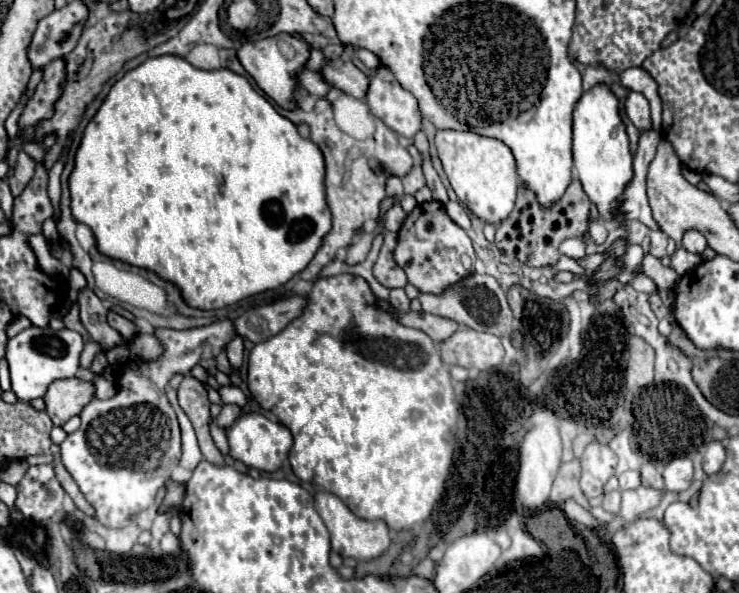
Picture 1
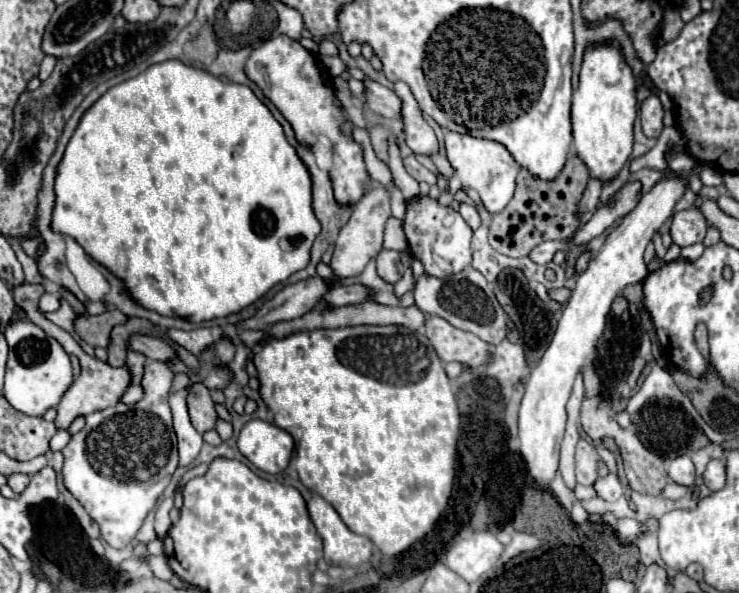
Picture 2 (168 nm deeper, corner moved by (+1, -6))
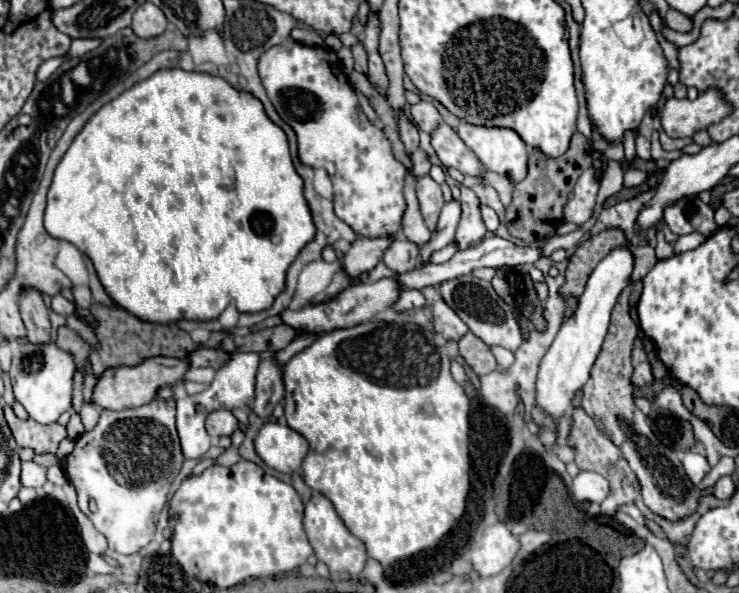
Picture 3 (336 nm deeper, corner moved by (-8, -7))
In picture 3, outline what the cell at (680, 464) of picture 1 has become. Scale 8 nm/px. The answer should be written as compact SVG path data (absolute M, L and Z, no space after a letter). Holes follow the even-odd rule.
M685 452L683 468L689 480L693 480L693 484L699 484L705 478L705 474L711 470L707 458L703 454L693 454L693 452Z

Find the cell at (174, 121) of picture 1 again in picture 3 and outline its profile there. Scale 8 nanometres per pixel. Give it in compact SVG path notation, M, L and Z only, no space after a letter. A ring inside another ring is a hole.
M181 68L157 70L147 80L137 82L133 88L99 108L87 120L55 168L53 182L47 192L45 230L53 238L69 240L91 258L97 278L117 306L125 308L139 320L153 324L169 324L177 320L215 320L227 306L235 306L239 312L261 312L269 308L281 288L285 288L285 276L291 262L297 258L297 252L313 240L315 232L313 218L309 216L309 208L305 204L301 176L297 176L291 162L287 136L267 118L263 104L251 94L235 90L219 76L187 72Z

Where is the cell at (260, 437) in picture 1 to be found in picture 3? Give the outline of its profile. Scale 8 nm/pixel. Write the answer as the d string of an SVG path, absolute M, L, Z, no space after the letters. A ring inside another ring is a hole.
M267 422L257 434L255 450L269 468L291 474L301 466L309 450L309 442L289 426Z

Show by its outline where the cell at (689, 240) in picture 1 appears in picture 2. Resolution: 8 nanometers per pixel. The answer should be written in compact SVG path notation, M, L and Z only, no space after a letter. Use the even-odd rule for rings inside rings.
M690 207L674 215L670 225L670 235L678 247L688 247L694 243L702 243L706 229L708 229L706 219L700 215L696 207Z

